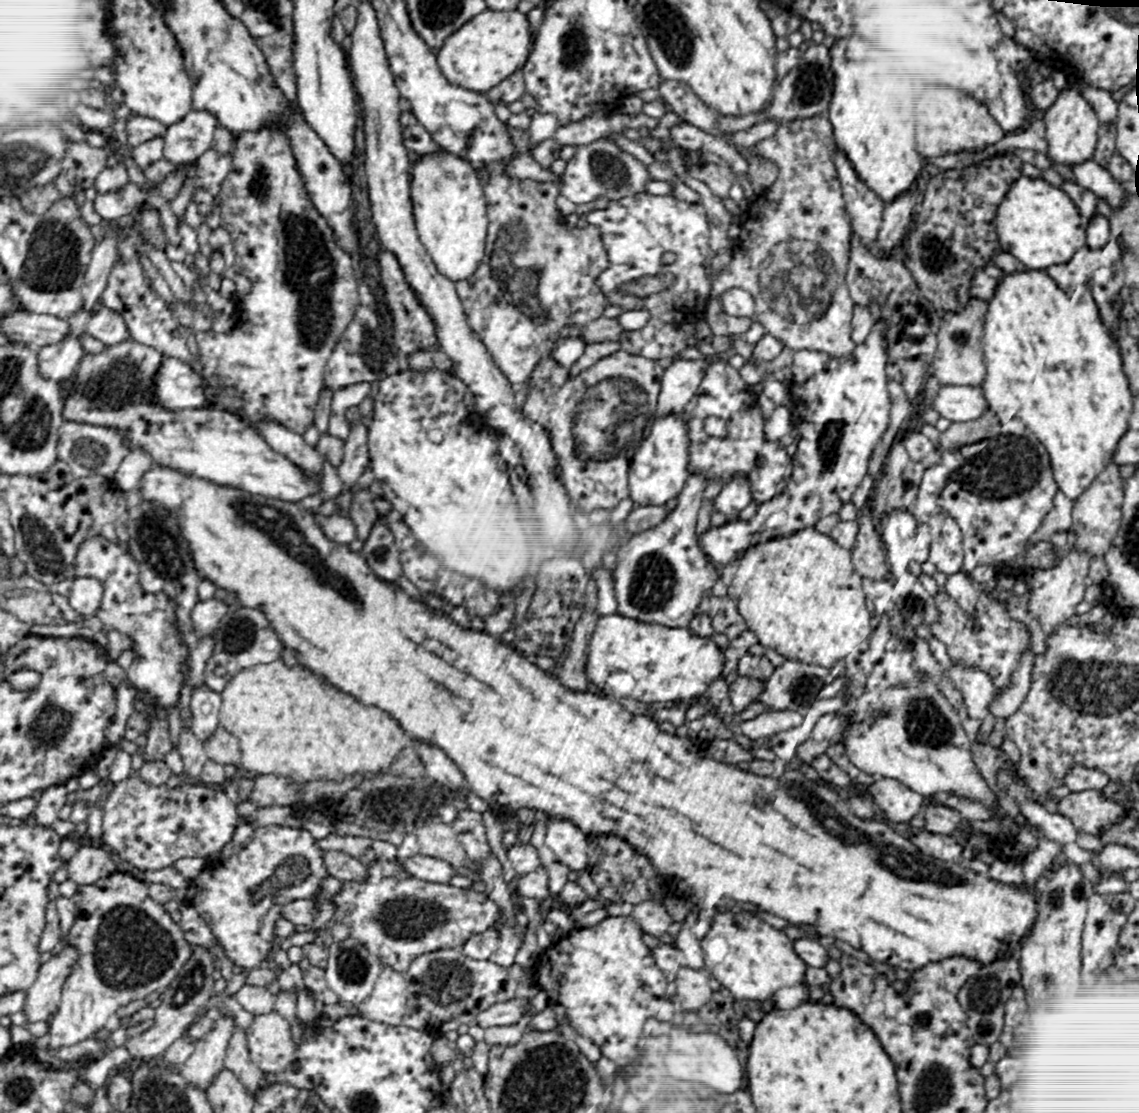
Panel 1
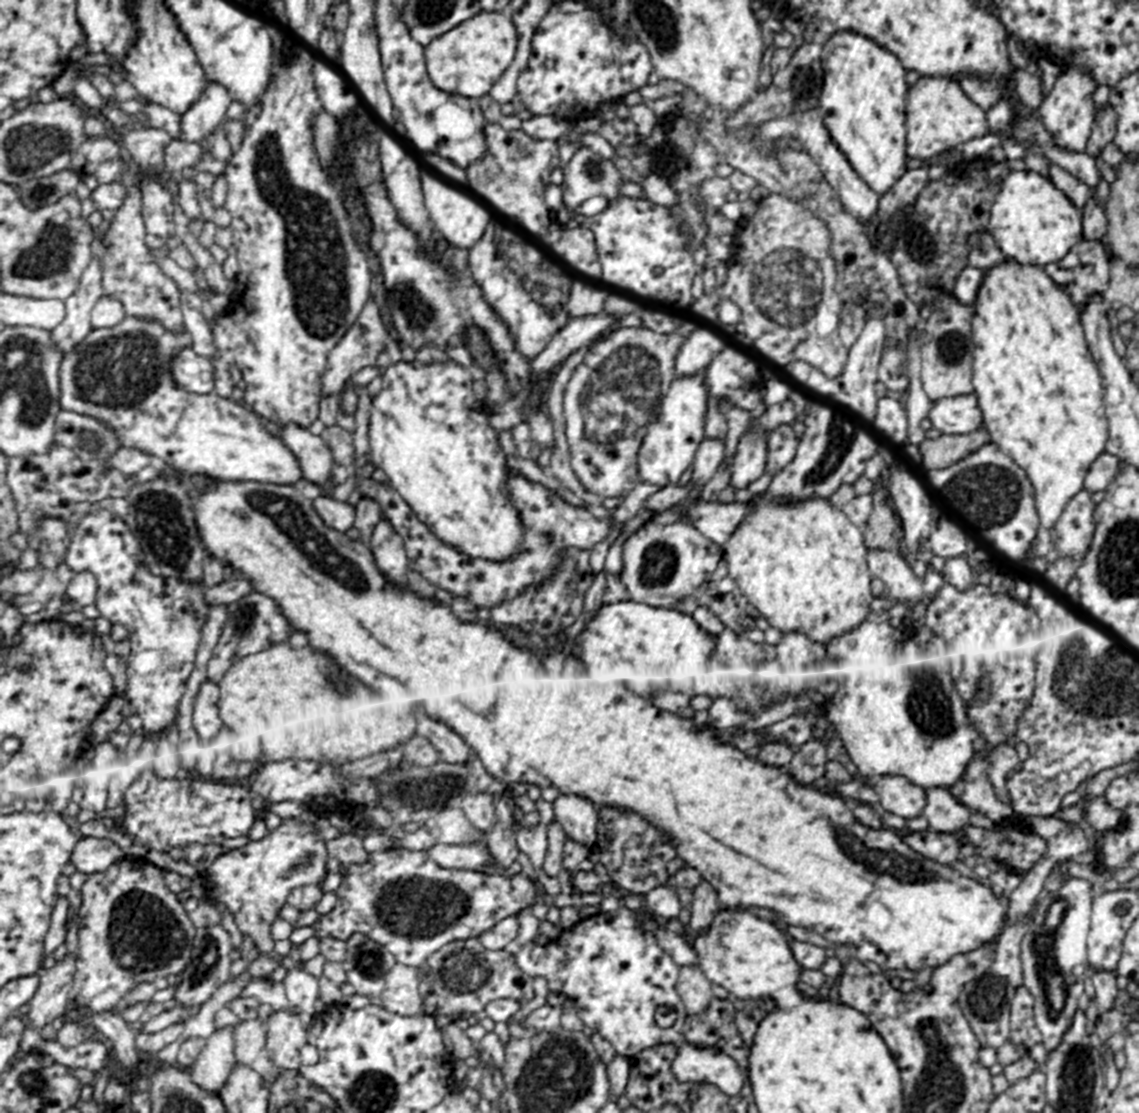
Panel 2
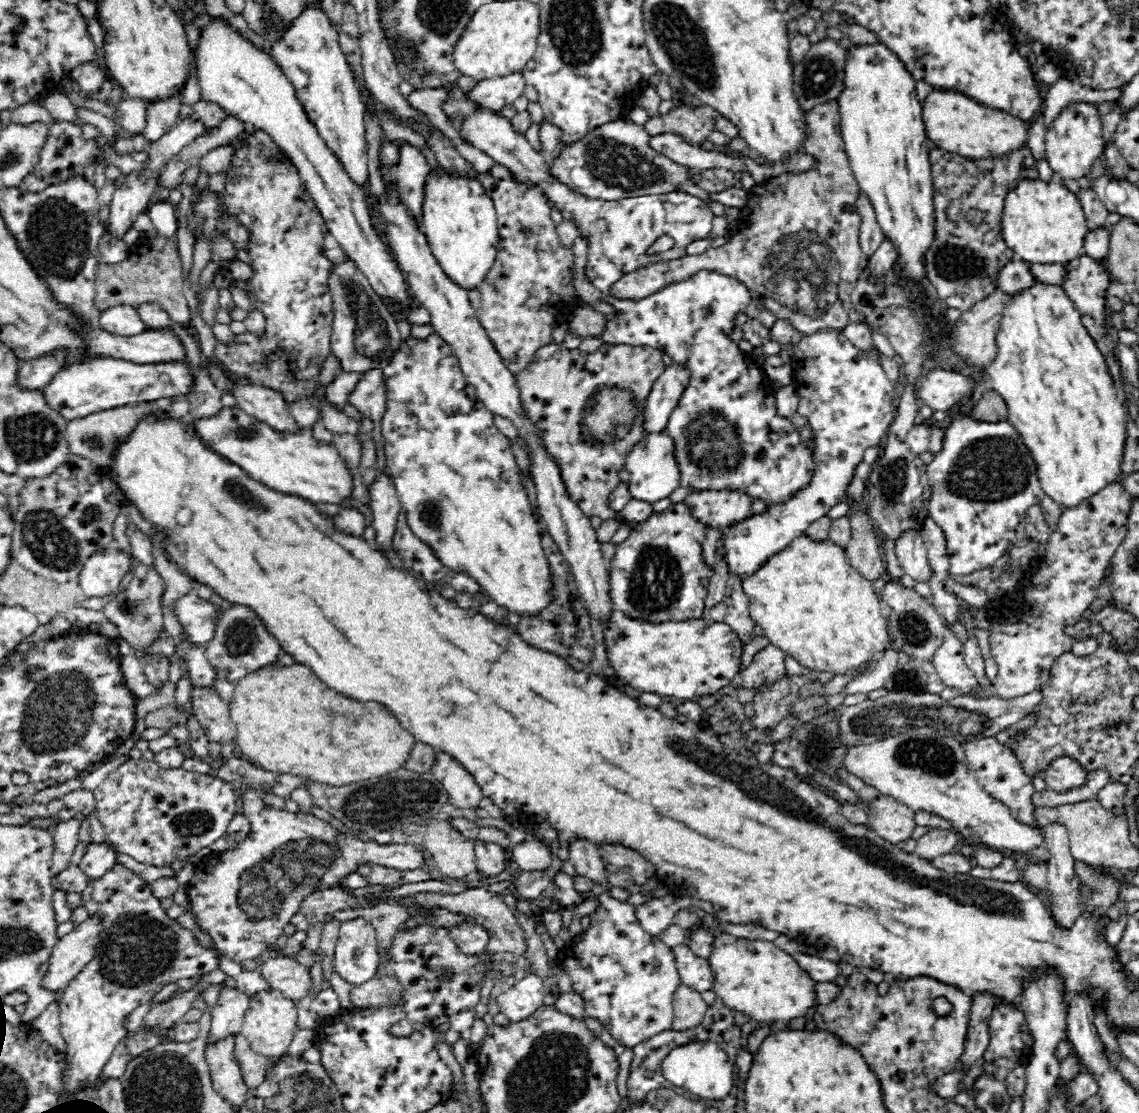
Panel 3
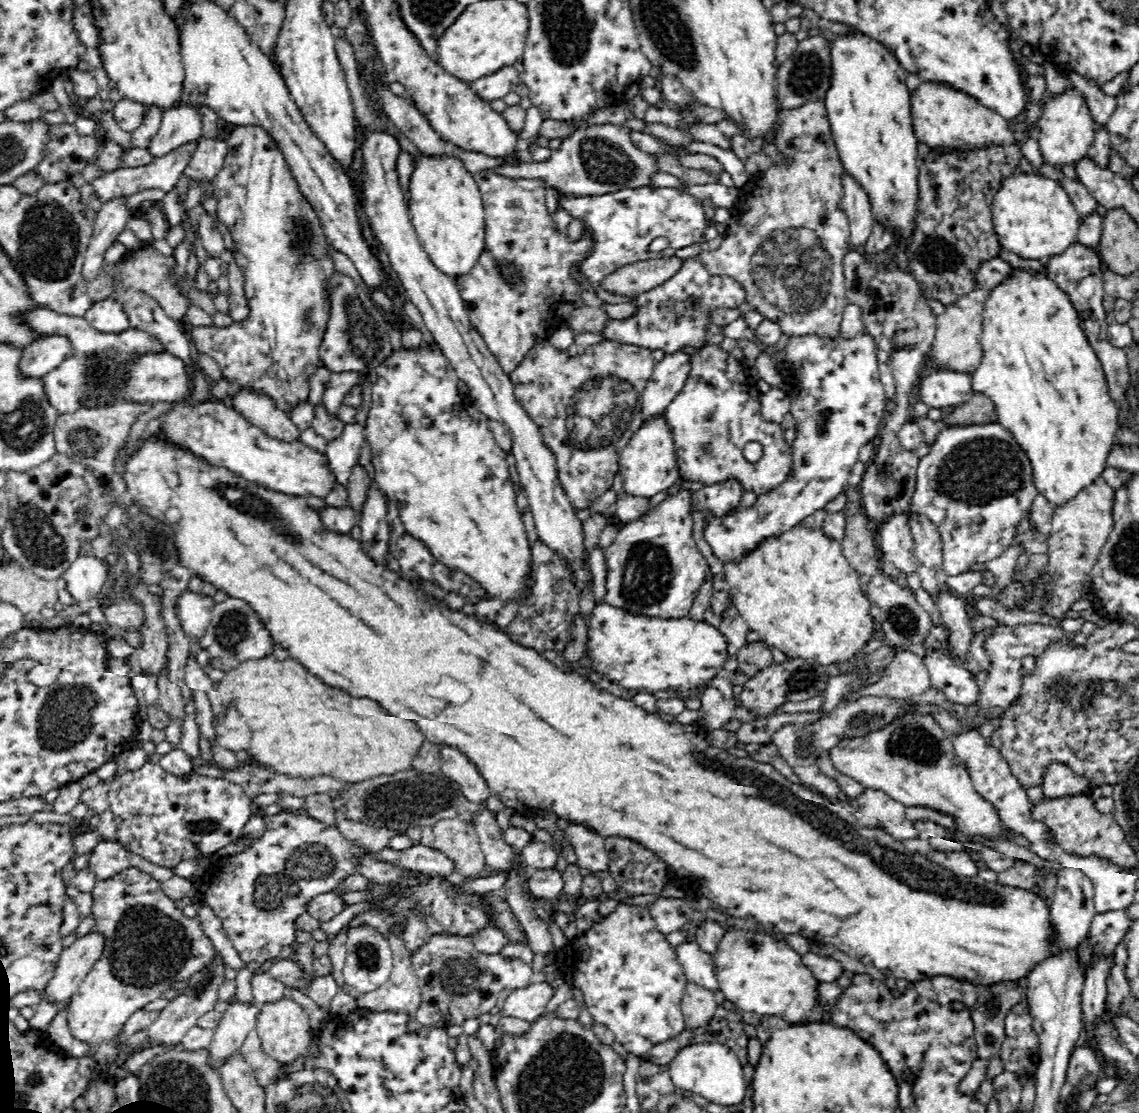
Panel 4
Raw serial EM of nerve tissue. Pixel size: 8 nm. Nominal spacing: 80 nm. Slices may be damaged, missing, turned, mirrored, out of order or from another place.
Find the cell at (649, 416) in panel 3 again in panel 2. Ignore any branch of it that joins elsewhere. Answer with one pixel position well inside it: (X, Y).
(706, 344)

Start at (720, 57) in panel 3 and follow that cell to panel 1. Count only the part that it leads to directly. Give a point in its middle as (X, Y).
(697, 6)

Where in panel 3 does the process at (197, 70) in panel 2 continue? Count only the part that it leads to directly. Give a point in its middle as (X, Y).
(147, 50)

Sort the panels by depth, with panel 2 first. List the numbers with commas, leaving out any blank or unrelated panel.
2, 1, 4, 3

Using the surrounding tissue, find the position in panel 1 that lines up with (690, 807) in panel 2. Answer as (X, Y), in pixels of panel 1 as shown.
(676, 820)

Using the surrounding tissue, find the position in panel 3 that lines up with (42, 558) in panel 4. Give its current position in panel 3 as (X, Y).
(52, 560)

